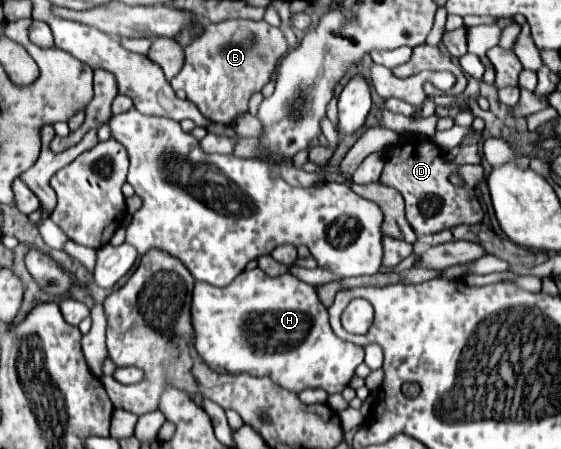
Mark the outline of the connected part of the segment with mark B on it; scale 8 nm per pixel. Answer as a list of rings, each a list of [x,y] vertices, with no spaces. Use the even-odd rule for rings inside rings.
[[[230,19],[208,23],[202,37],[184,47],[184,67],[170,83],[174,91],[182,89],[186,99],[192,101],[206,119],[228,125],[248,111],[250,95],[270,81],[286,51],[288,43],[282,31],[278,27],[270,27],[266,21]]]

